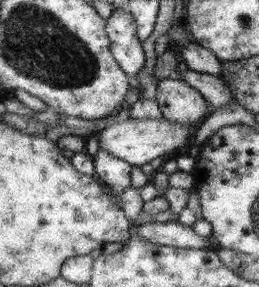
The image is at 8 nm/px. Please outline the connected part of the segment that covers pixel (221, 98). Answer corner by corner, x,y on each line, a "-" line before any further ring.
188,68
186,71
182,70
182,76
179,79
193,85
205,96
209,104
209,112
228,107
232,101
236,100
232,90
222,81
221,76

